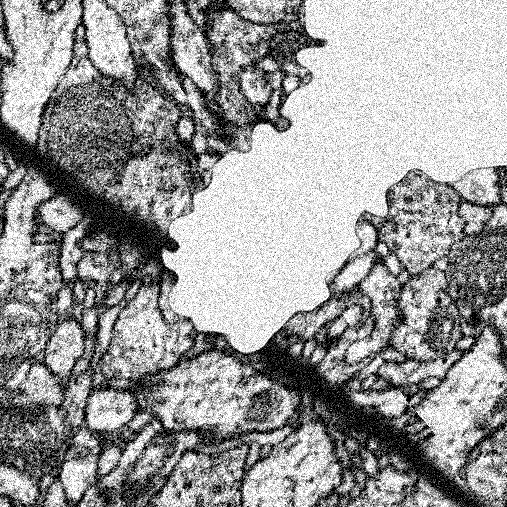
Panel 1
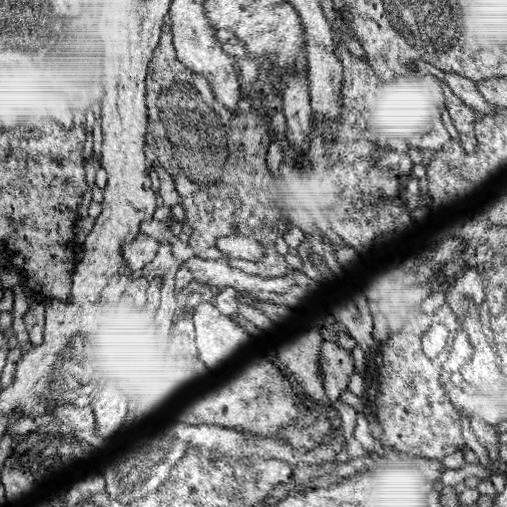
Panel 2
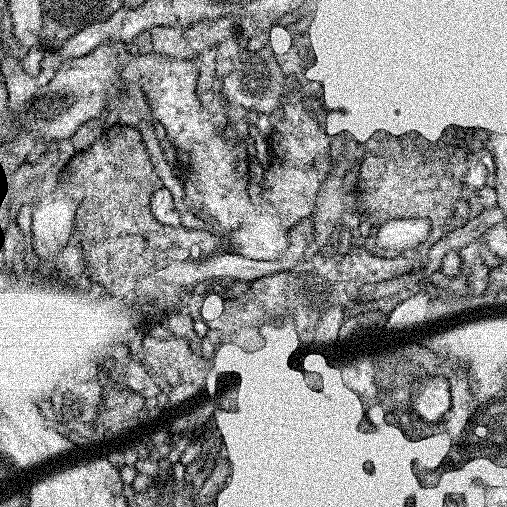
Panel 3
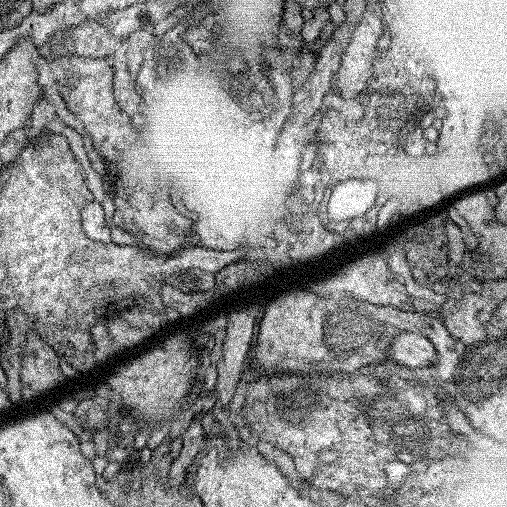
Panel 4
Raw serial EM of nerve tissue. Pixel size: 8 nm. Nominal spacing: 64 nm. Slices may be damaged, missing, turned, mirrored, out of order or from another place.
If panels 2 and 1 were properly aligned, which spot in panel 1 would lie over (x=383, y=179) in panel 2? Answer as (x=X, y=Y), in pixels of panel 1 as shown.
(x=256, y=106)

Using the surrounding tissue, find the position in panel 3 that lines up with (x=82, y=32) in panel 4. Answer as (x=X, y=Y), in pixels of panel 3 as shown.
(x=172, y=32)

